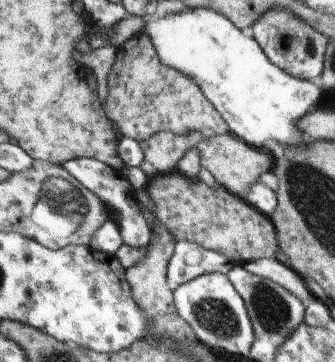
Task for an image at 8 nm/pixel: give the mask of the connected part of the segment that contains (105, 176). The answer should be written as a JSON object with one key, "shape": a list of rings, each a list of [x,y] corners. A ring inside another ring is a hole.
{"shape":[[[82,156],[67,160],[60,166],[76,180],[77,184],[80,184],[80,187],[84,187],[92,192],[92,194],[106,206],[106,209],[108,208],[108,210],[114,214],[114,220],[116,220],[115,222],[118,224],[121,241],[126,244],[126,246],[148,242],[150,230],[148,230],[148,226],[146,226],[146,218],[136,210],[136,204],[130,202],[128,194],[132,192],[132,186],[120,171],[106,166],[106,164],[99,160]]]}

